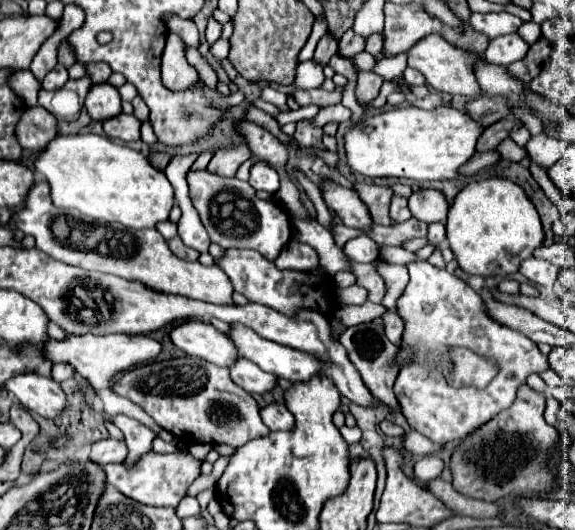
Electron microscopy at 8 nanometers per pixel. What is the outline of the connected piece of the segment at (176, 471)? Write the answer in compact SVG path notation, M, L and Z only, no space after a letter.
M147 452L131 468L125 462L119 462L119 464L103 466L103 472L105 472L107 484L115 486L127 498L133 498L133 500L143 502L147 506L171 506L171 508L175 508L179 504L179 500L185 496L189 484L199 476L199 466L201 466L201 462L195 460L191 454Z

